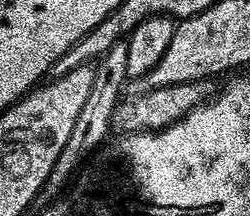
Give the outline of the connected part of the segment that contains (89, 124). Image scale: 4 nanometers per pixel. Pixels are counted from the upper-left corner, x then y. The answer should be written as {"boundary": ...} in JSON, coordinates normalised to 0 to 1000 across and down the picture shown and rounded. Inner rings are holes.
{"boundary":[[[504,185],[472,190],[432,245],[416,245],[396,269],[376,306],[372,421],[356,421],[356,440],[340,458],[340,495],[324,495],[324,532],[308,532],[308,569],[292,569],[292,611],[276,625],[276,662],[260,662],[244,718],[228,718],[228,755],[212,755],[212,792],[172,856],[168,907],[176,917],[232,917],[272,870],[268,833],[284,815],[296,824],[320,796],[312,782],[344,755],[348,722],[424,644],[428,606],[448,602],[444,542],[460,528],[460,500],[484,477],[476,426],[488,421],[492,389],[512,389],[516,375],[512,301],[516,255],[508,250]]]}

